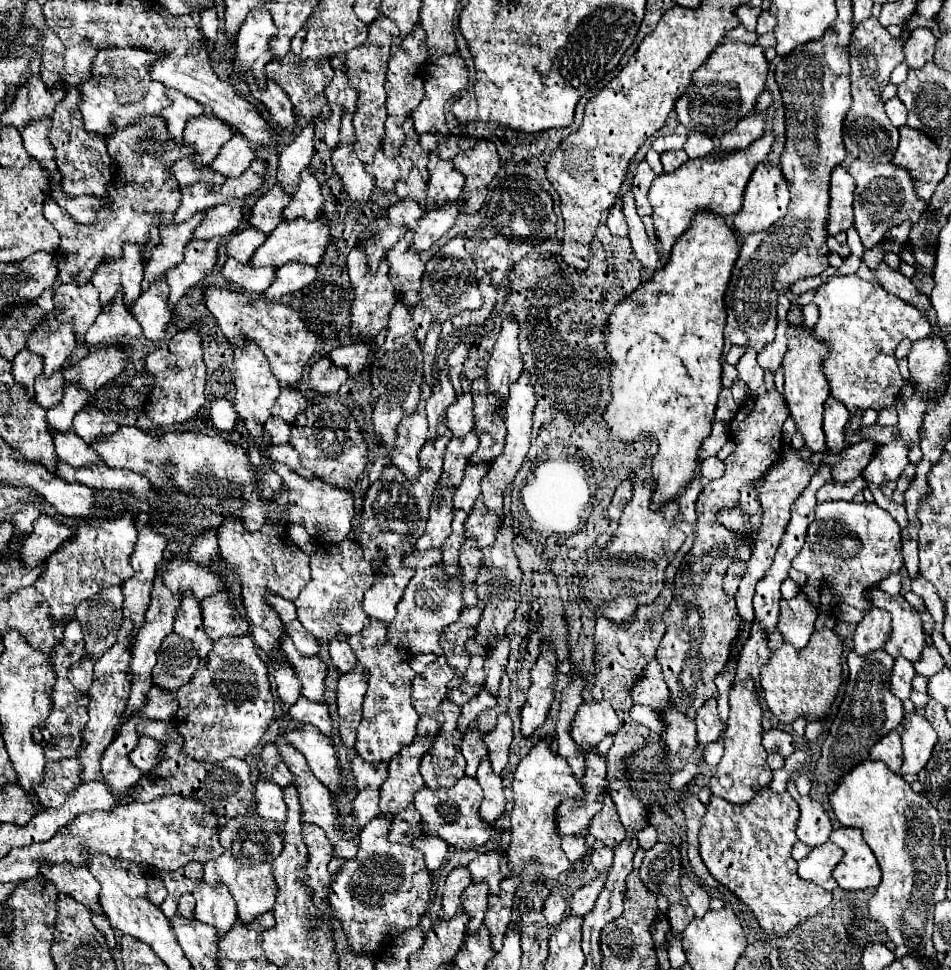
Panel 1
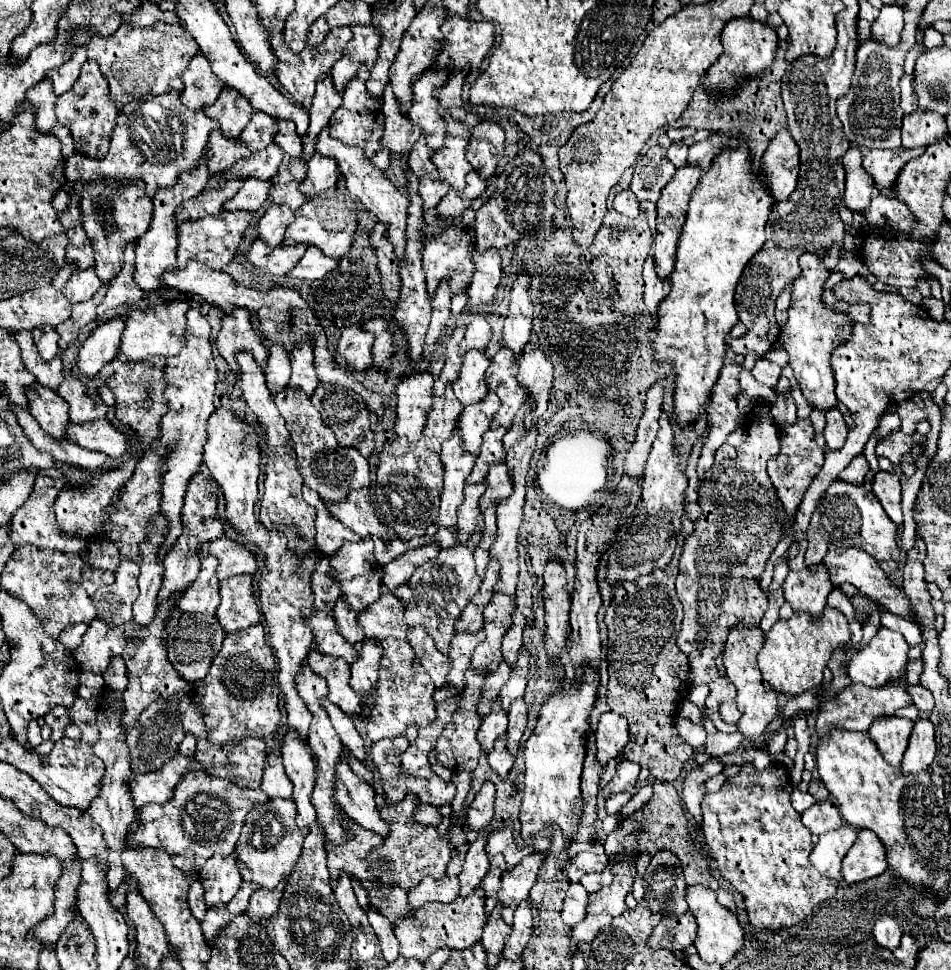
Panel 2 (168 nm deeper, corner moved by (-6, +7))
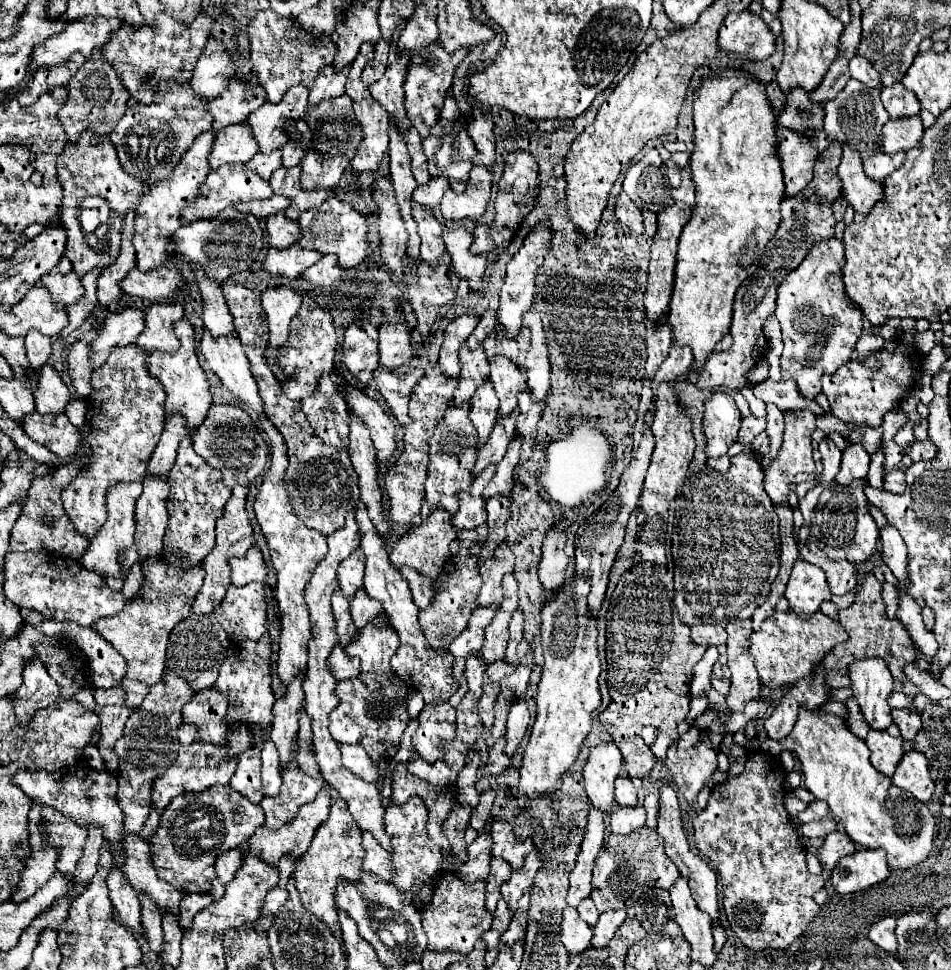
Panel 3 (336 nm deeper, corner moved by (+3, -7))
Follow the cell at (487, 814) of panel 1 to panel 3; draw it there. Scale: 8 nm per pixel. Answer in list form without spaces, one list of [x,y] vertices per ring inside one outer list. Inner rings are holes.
[[[504,738],[496,740],[496,744],[488,750],[488,762],[484,766],[484,772],[490,776],[498,776],[502,774],[508,766],[510,766],[510,758],[504,754]]]

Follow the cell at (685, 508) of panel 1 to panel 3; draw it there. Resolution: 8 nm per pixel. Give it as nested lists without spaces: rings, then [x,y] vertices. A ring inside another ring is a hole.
[[[712,392],[704,402],[702,432],[706,436],[706,456],[718,458],[728,452],[730,444],[736,442],[740,428],[740,412],[732,396],[724,392]]]

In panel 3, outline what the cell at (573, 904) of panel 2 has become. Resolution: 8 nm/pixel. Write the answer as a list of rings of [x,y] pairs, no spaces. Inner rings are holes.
[[[566,908],[560,924],[560,940],[570,954],[578,954],[590,946],[592,928],[578,916],[576,908]]]

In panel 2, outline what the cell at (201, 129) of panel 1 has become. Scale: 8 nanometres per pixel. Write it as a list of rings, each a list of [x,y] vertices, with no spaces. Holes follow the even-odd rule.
[[[225,86],[221,96],[217,98],[217,102],[203,110],[207,112],[209,118],[213,118],[221,124],[223,136],[239,136],[253,114],[249,100],[231,86]]]

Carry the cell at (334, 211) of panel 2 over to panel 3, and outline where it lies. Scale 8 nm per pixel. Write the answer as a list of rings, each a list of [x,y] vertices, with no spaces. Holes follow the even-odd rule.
[[[336,196],[324,200],[320,206],[316,206],[316,210],[306,210],[300,216],[300,232],[302,232],[298,240],[300,246],[318,250],[322,254],[336,254],[340,268],[358,266],[370,254],[366,240],[368,232],[366,218],[360,216],[350,204],[340,202]]]

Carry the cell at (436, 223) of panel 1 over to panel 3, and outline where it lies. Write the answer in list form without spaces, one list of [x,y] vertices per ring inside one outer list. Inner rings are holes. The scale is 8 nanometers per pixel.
[[[474,166],[468,178],[468,188],[462,194],[446,190],[440,210],[444,220],[462,220],[462,218],[480,218],[486,210],[492,190],[492,174],[484,166]]]

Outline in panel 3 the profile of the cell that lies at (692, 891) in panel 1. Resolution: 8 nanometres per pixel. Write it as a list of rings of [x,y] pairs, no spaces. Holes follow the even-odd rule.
[[[642,826],[630,834],[608,834],[594,866],[592,878],[592,894],[598,912],[606,910],[628,909],[635,902],[644,888],[660,886],[670,890],[672,884],[680,878],[680,872],[672,864],[672,860],[664,852],[664,840],[660,838],[656,828]]]

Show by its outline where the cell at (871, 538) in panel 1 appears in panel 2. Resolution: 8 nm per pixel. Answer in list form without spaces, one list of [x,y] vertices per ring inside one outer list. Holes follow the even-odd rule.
[[[835,480],[825,490],[825,496],[817,502],[817,508],[809,522],[807,536],[809,536],[809,548],[805,554],[807,566],[821,564],[827,552],[827,542],[833,540],[833,544],[837,546],[857,546],[869,552],[887,574],[899,570],[901,550],[897,544],[897,526],[893,524],[893,520],[889,520],[889,516],[881,508],[881,502],[873,496],[873,492],[867,492],[863,486]]]

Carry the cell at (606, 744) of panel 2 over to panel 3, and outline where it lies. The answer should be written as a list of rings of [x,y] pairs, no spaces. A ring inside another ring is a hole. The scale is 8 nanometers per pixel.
[[[614,742],[596,746],[588,754],[584,766],[586,796],[602,812],[611,812],[614,805],[614,780],[622,766],[620,748]]]

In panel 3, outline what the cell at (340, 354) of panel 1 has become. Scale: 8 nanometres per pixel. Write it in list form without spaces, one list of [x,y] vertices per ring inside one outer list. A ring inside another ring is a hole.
[[[382,324],[380,326],[380,364],[388,370],[396,370],[402,364],[408,364],[414,356],[410,346],[410,330],[402,324]]]

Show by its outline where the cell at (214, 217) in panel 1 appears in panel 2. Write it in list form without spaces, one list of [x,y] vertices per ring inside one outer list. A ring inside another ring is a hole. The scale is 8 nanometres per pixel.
[[[247,178],[245,184],[241,186],[241,190],[223,204],[225,210],[249,210],[249,212],[257,212],[265,200],[269,198],[269,190],[271,190],[273,182],[271,180],[257,180],[257,178]]]

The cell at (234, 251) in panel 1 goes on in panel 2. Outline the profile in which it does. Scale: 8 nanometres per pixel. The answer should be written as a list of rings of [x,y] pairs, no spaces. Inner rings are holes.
[[[271,204],[265,212],[265,216],[259,220],[257,230],[259,230],[259,238],[269,244],[271,248],[281,246],[285,240],[285,230],[287,226],[295,220],[293,212],[289,210],[289,206],[281,206],[281,204]]]

